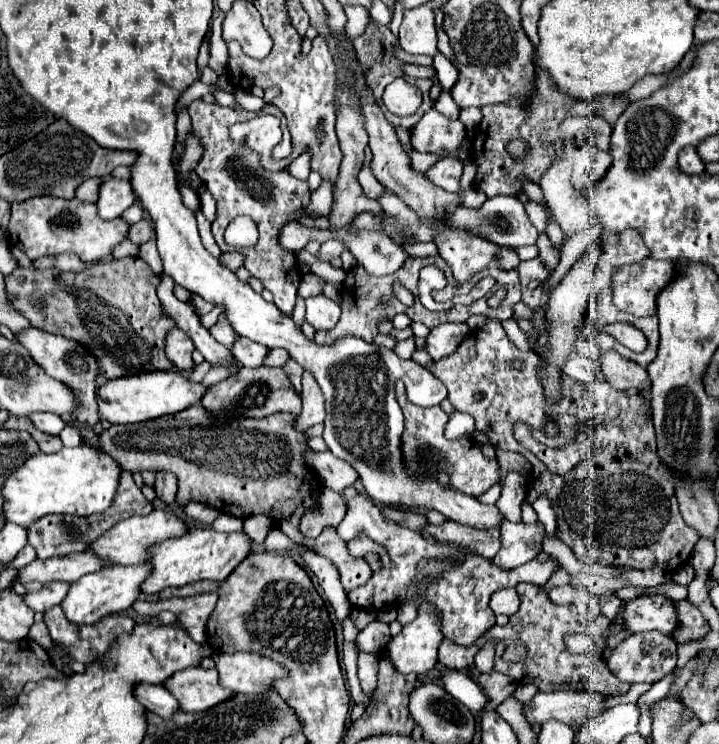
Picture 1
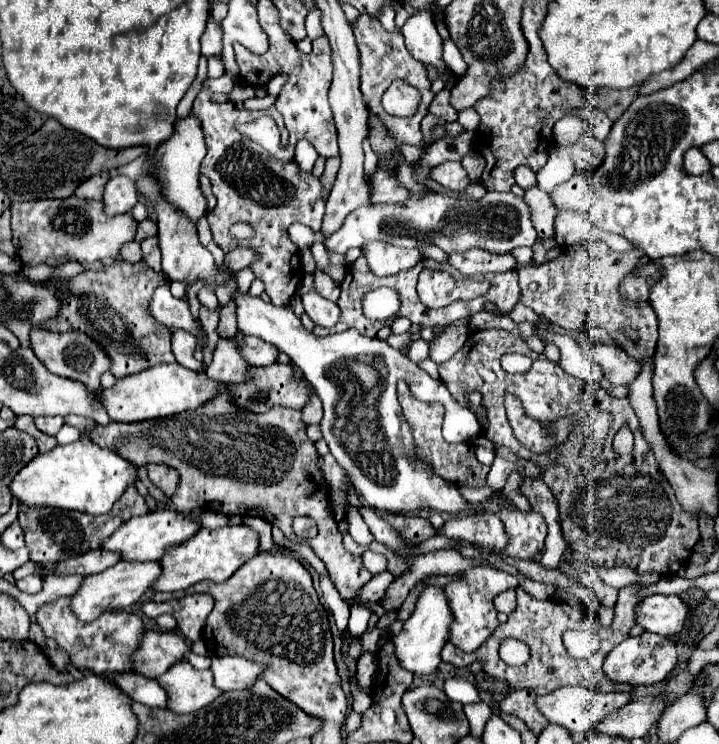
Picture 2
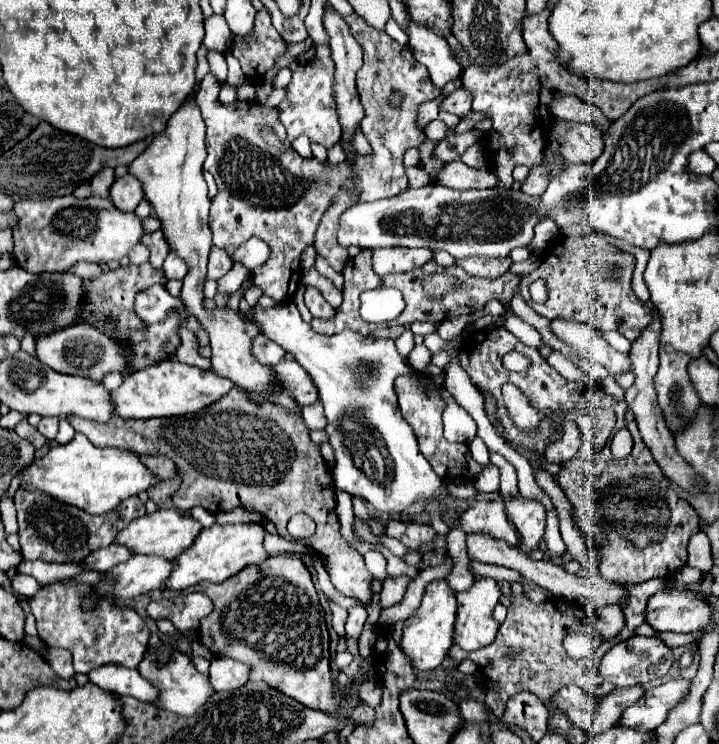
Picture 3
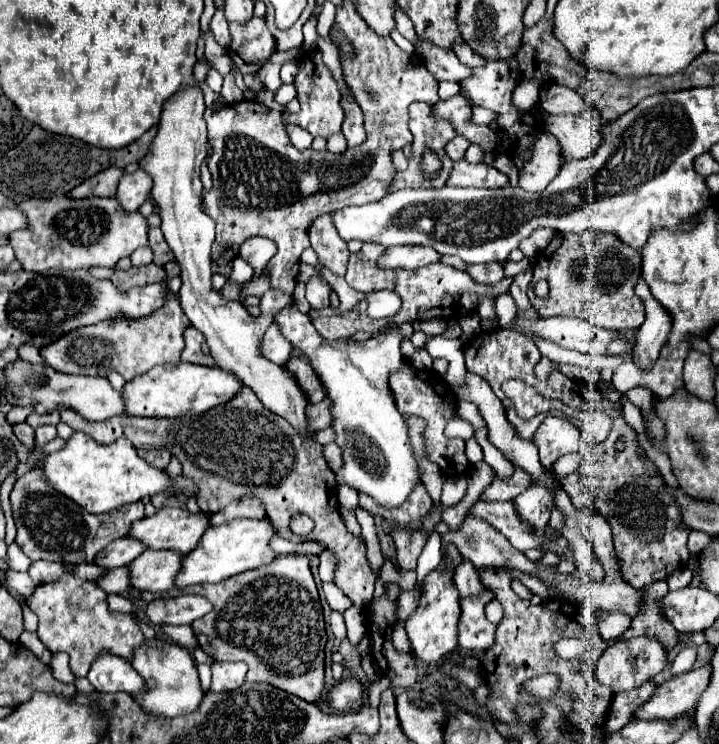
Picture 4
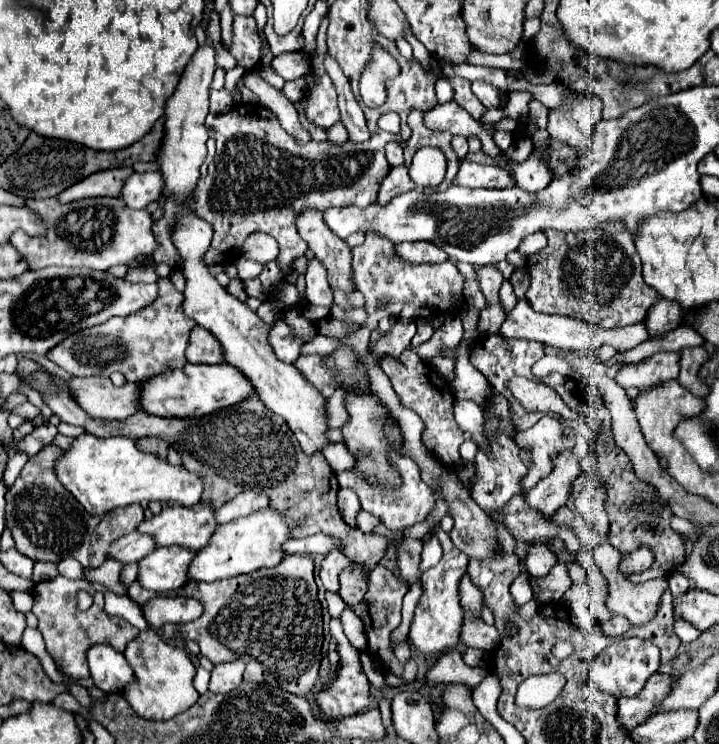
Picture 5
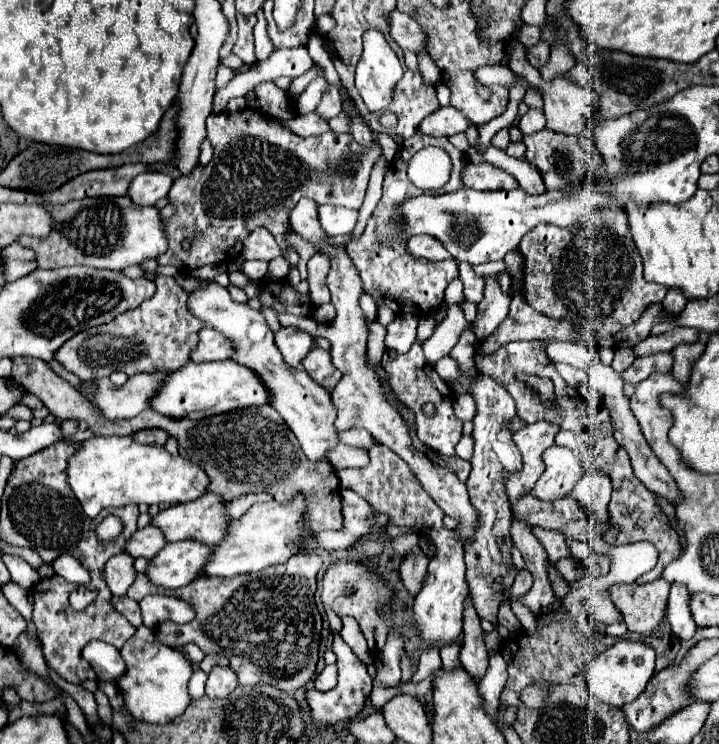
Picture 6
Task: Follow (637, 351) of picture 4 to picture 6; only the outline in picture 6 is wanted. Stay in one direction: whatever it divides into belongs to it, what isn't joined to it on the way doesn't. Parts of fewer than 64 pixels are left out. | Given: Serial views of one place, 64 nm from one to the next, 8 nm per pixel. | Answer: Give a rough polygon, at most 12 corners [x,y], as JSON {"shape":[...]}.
{"shape":[[680,288],[668,290],[662,300],[674,316],[684,310],[686,296]]}

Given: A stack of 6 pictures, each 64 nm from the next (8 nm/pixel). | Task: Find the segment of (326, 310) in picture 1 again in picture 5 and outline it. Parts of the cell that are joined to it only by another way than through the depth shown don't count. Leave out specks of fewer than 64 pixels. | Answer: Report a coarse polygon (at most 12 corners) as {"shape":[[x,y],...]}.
{"shape":[[318,258],[308,260],[306,300],[332,306],[326,268]]}

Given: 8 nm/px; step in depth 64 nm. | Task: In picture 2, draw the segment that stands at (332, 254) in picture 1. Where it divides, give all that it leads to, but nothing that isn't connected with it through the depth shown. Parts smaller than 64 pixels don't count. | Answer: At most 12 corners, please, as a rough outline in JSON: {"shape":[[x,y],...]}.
{"shape":[[418,192],[350,212],[326,248],[368,242],[508,254],[534,246],[530,206]]}

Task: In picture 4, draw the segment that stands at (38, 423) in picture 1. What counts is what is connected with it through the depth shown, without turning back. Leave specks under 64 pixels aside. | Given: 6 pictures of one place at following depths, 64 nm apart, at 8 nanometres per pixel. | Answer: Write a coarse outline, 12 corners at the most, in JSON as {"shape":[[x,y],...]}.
{"shape":[[40,426],[34,434],[34,450],[54,436],[54,426]]}

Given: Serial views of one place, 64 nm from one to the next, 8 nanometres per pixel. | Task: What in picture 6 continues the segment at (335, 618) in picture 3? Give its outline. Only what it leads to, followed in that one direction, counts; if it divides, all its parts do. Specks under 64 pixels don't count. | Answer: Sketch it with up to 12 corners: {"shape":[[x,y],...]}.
{"shape":[[334,634],[338,684],[308,690],[314,724],[356,718],[372,690],[372,676]]}

